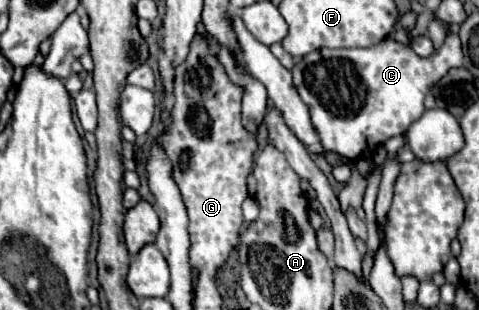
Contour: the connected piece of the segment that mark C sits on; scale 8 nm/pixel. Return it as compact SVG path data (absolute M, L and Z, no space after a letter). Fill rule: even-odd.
M449 33L443 47L433 53L429 59L421 59L415 55L411 47L397 43L387 37L381 43L367 49L319 49L305 55L293 67L293 85L301 97L301 101L311 111L313 127L319 131L321 143L325 151L335 151L347 159L365 157L369 159L379 145L395 135L405 135L409 125L417 121L425 107L423 99L427 91L453 67L463 65L463 49L459 41L459 33Z

